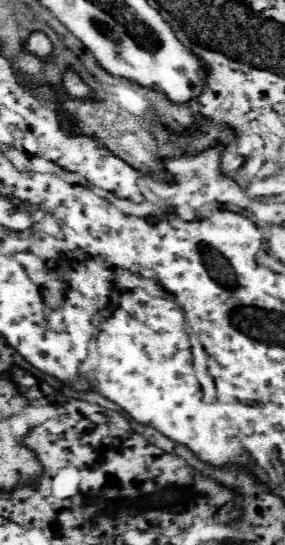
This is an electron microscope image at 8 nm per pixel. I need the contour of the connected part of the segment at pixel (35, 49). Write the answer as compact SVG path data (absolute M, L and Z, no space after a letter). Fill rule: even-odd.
M31 33L31 37L29 37L29 41L27 41L27 45L25 45L31 53L35 53L35 55L39 55L39 57L49 57L49 53L51 53L51 41L47 39L47 35L45 33Z

